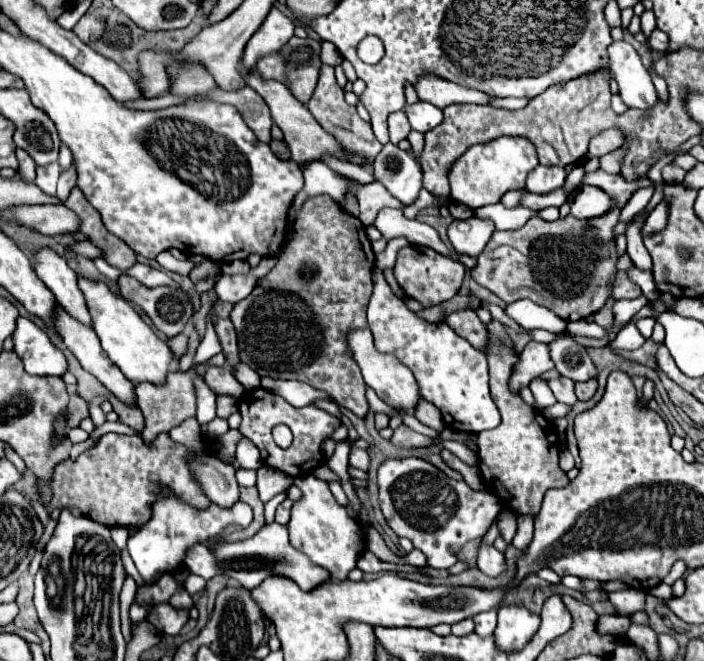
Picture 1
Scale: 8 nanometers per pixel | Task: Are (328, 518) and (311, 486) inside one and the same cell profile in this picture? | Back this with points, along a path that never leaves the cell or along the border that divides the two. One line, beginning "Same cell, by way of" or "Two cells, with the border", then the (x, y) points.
Same cell, by way of (317, 496)

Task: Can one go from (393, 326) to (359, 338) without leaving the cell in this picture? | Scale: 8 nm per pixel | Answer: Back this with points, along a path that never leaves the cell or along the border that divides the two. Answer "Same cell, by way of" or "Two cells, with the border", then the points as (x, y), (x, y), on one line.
Two cells, with the border (368, 328), (372, 332), (373, 342), (378, 351), (394, 355), (399, 362), (402, 362), (412, 371), (416, 378), (421, 398)

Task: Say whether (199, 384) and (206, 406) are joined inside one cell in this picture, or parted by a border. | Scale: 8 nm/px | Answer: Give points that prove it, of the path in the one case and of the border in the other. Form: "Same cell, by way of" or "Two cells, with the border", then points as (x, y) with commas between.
Same cell, by way of (204, 395)

